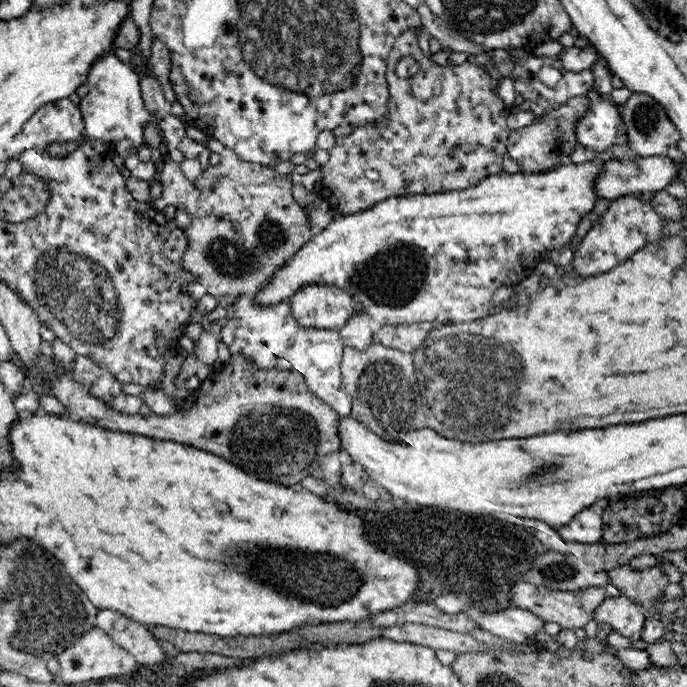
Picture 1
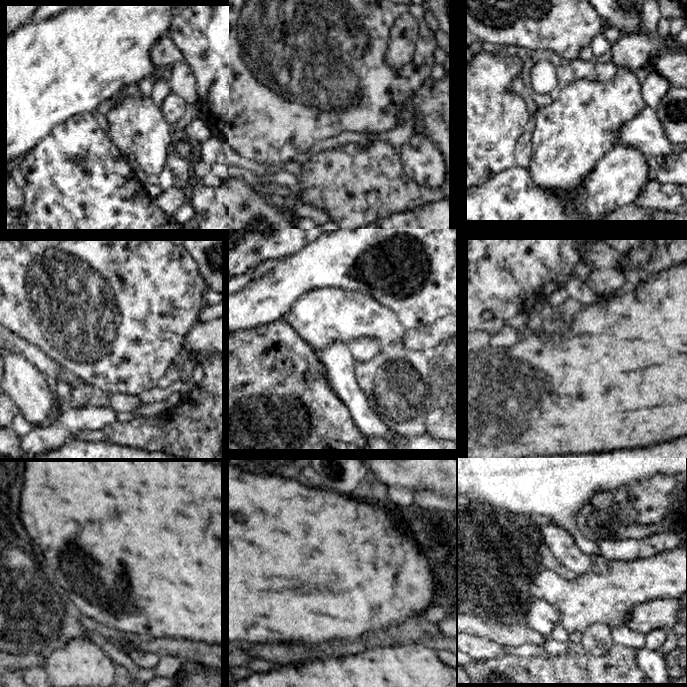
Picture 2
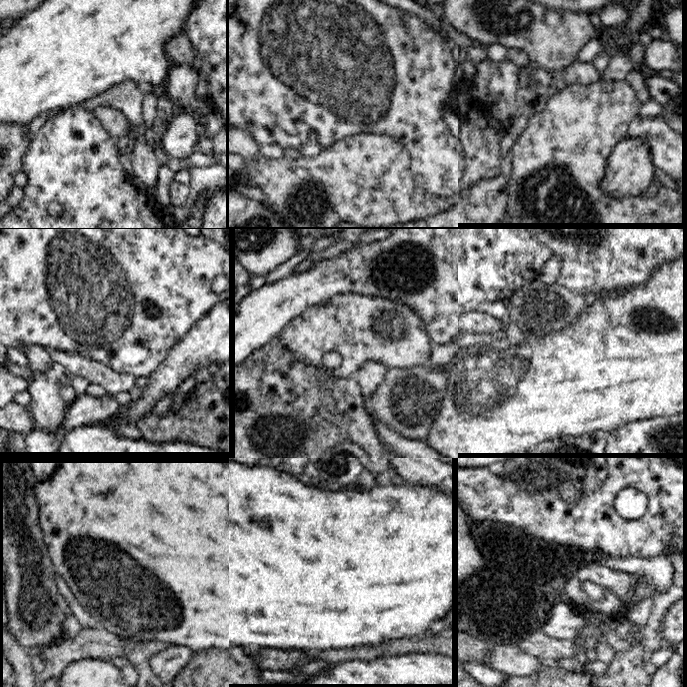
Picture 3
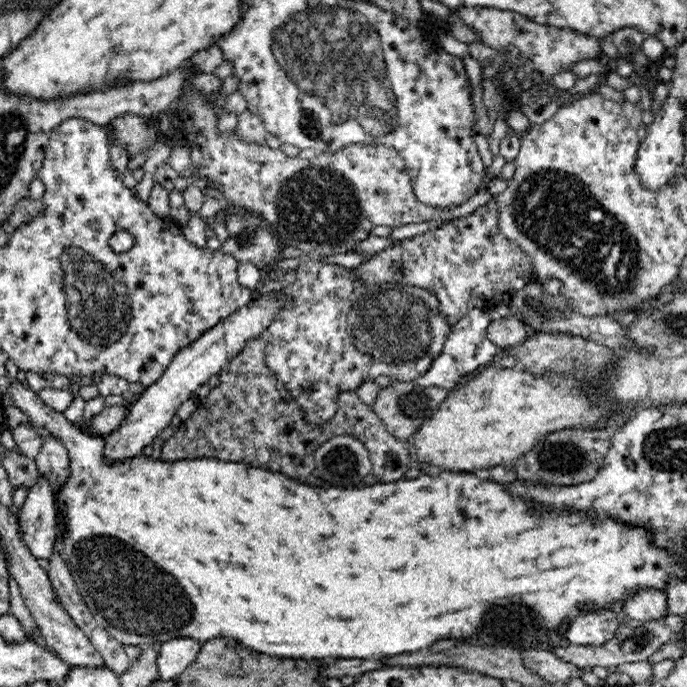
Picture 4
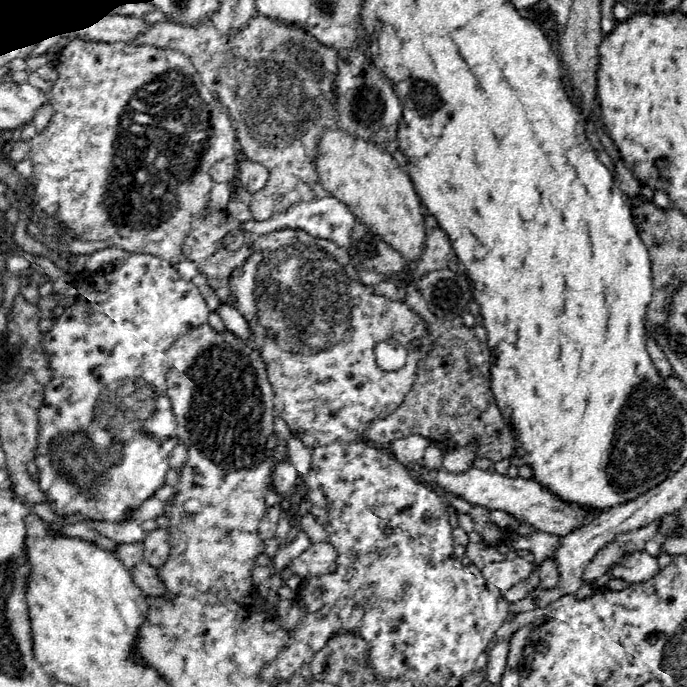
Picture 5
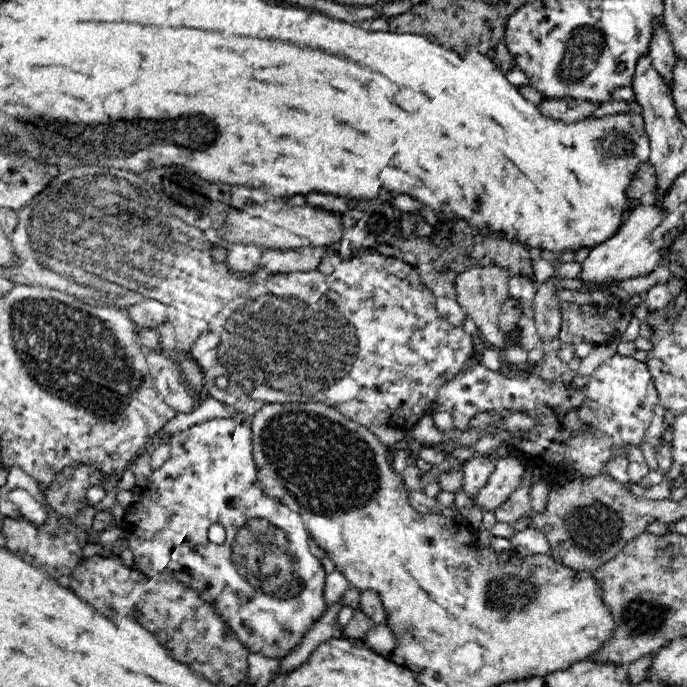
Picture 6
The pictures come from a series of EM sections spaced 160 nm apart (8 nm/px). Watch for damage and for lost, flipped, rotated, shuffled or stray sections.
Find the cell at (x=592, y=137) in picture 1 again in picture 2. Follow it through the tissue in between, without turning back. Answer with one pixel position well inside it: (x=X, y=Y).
(x=644, y=133)

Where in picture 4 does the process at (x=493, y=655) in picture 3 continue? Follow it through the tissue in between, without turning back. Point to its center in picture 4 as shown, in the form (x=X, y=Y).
(x=546, y=664)

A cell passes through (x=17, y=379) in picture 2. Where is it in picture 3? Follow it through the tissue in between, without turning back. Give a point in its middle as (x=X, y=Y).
(x=49, y=407)

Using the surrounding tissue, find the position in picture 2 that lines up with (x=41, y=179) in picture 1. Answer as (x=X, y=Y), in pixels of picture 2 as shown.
(x=41, y=180)

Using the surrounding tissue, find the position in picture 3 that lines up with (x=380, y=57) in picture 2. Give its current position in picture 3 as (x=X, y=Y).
(x=390, y=54)

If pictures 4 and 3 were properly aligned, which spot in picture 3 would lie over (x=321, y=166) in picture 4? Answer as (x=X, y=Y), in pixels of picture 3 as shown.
(x=321, y=163)

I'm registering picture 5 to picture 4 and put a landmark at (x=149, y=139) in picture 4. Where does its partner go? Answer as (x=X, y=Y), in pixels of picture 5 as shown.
(x=231, y=604)

